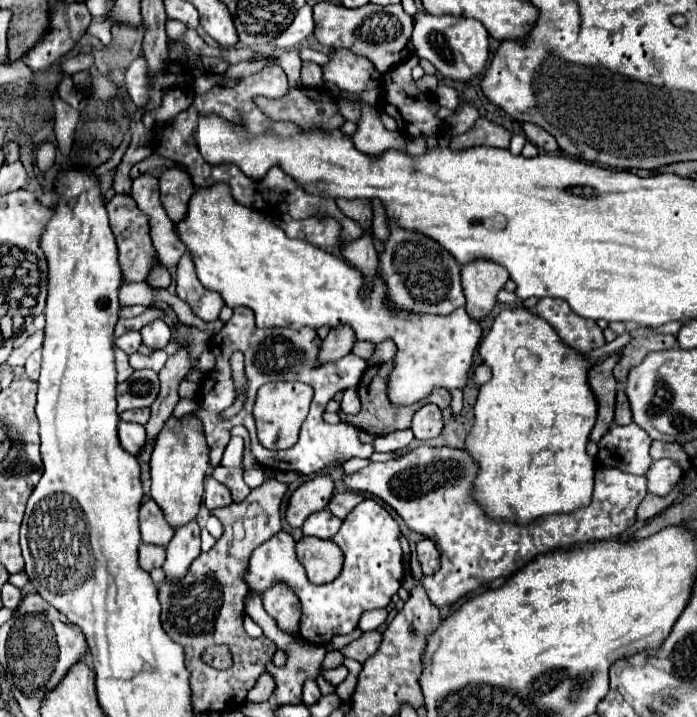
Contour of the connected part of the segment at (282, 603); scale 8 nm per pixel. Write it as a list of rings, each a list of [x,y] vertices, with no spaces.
[[[282,583],[274,585],[262,595],[264,609],[276,621],[276,625],[290,635],[298,635],[298,621],[300,621],[300,601],[298,597]]]

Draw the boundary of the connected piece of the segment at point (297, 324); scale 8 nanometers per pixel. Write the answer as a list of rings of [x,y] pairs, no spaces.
[[[212,185],[204,189],[196,189],[188,215],[184,221],[176,227],[178,237],[188,247],[188,251],[194,257],[198,279],[204,287],[218,291],[228,307],[250,307],[256,315],[256,325],[266,327],[292,327],[292,329],[320,329],[330,327],[336,329],[340,325],[350,325],[356,341],[370,341],[370,343],[382,343],[386,339],[392,339],[396,345],[396,355],[392,359],[394,369],[388,375],[388,399],[394,405],[412,405],[422,399],[426,399],[434,387],[440,389],[464,389],[474,361],[474,351],[482,337],[482,327],[478,321],[470,319],[464,307],[456,309],[454,313],[444,315],[426,315],[426,313],[402,313],[392,307],[388,301],[388,289],[382,281],[380,273],[376,273],[370,293],[360,297],[360,291],[366,289],[368,281],[362,275],[362,271],[354,265],[348,265],[342,257],[332,255],[312,243],[290,239],[286,233],[276,227],[266,215],[262,215],[258,209],[248,209],[238,205],[232,195],[230,187],[226,185]]]

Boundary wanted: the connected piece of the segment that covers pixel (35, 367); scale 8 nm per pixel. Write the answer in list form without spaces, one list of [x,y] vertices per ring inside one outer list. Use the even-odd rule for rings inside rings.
[[[34,351],[30,357],[28,357],[28,361],[26,361],[26,377],[28,379],[38,379],[38,375],[40,375],[40,363],[42,363],[42,355],[40,355],[40,351]]]

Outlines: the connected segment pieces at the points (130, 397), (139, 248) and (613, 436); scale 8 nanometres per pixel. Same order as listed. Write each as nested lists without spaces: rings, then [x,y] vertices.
[[[152,369],[134,371],[134,375],[118,385],[118,413],[126,409],[150,407],[158,397],[158,373]]]
[[[114,195],[110,201],[104,203],[106,213],[110,217],[112,231],[116,233],[116,241],[120,247],[120,267],[126,281],[144,281],[150,275],[150,269],[156,265],[156,249],[150,239],[150,221],[148,215],[138,209],[136,201],[130,195]]]
[[[634,423],[626,427],[614,425],[598,445],[600,451],[596,455],[596,463],[616,465],[618,469],[634,475],[644,475],[652,463],[648,455],[652,439]]]

